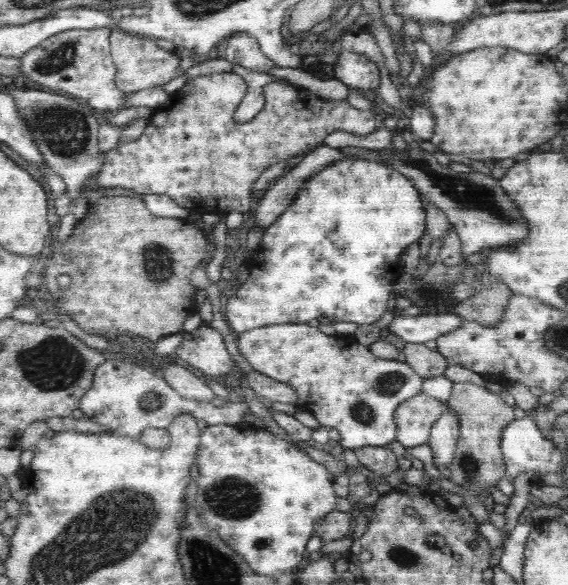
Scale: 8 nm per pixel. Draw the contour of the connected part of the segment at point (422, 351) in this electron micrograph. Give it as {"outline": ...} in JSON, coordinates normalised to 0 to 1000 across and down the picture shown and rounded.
{"outline":[[[718,585],[708,603],[713,605],[713,621],[720,622],[746,648],[778,643],[782,632],[792,624],[790,615],[761,590]]]}

